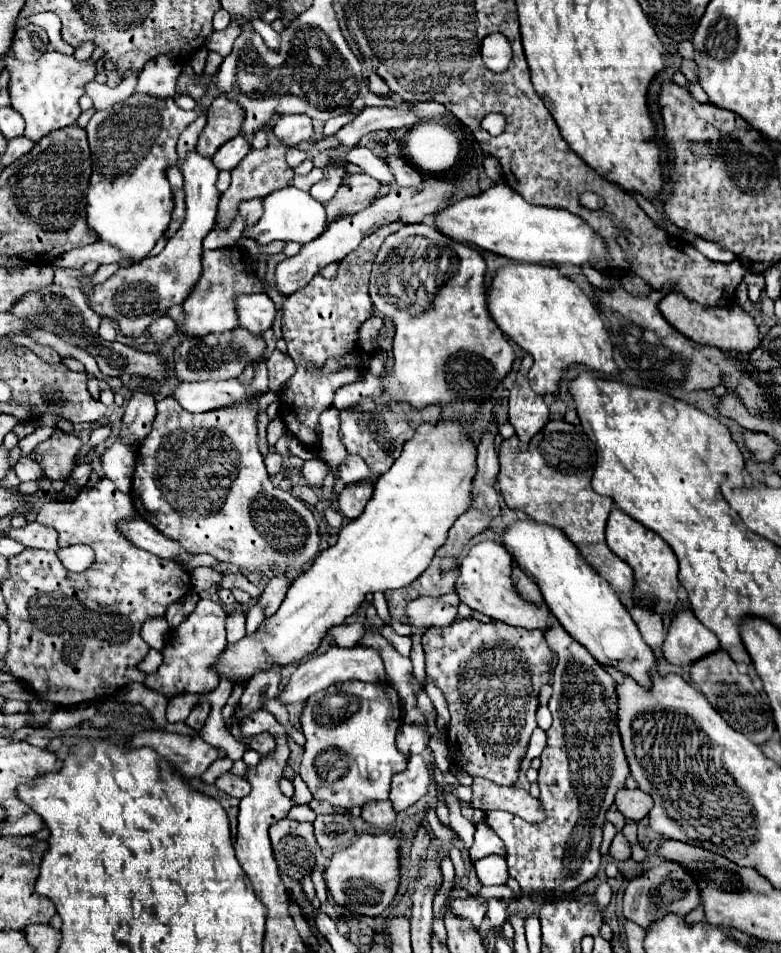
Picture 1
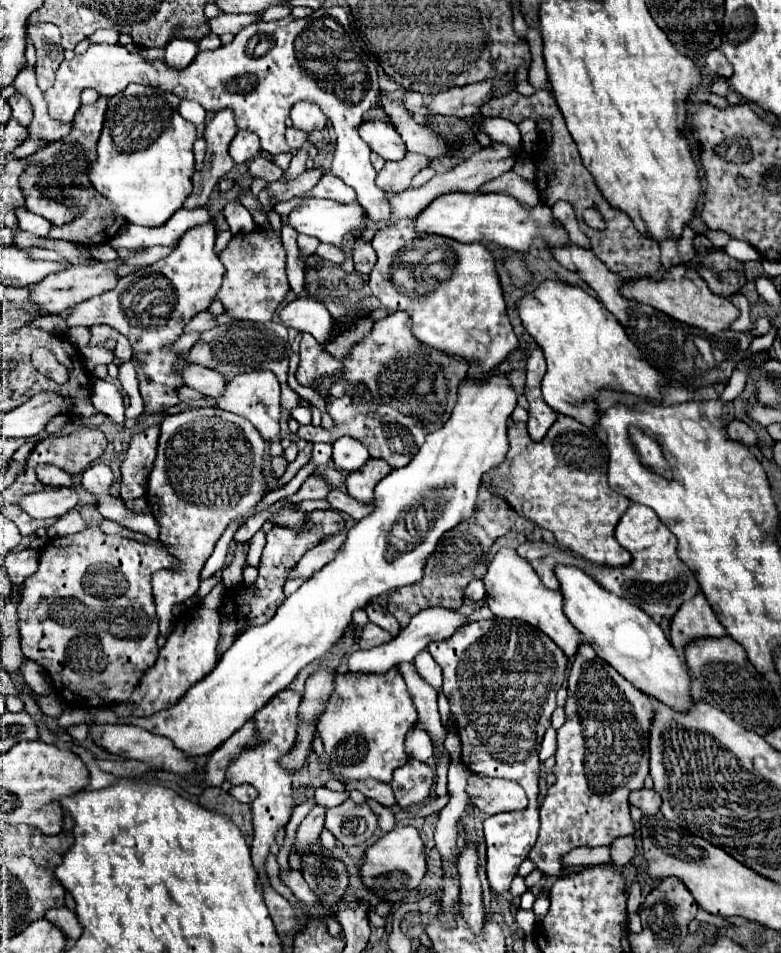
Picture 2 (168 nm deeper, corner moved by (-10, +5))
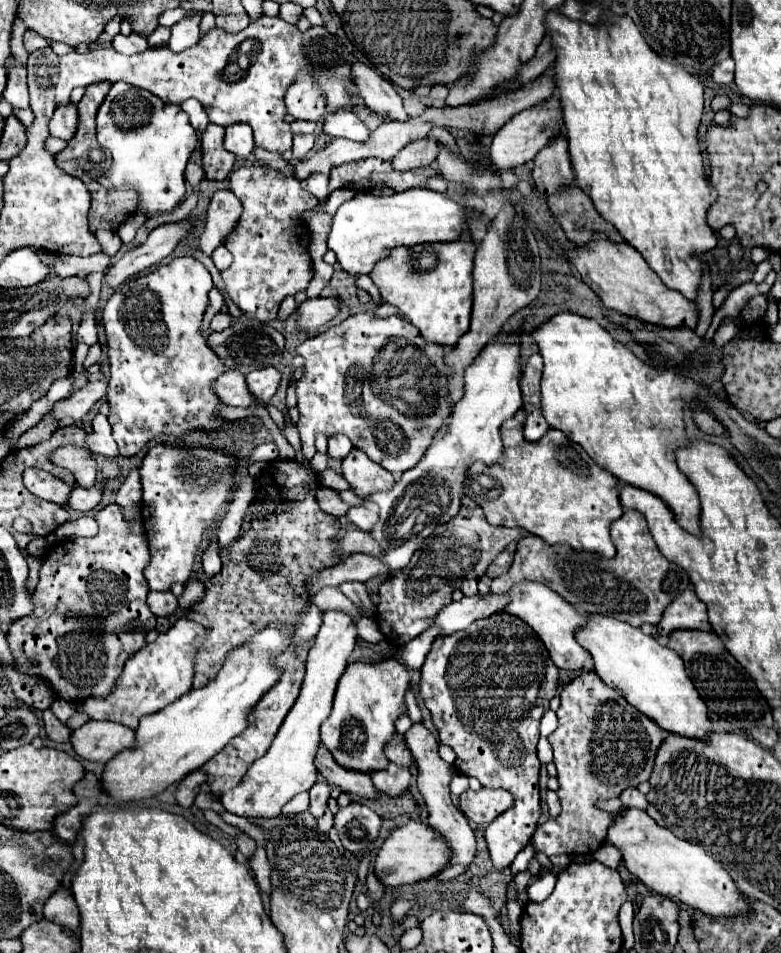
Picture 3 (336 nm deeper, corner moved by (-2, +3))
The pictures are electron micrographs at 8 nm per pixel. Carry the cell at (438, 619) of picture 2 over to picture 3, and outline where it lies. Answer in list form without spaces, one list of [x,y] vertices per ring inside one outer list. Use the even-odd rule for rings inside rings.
[[[476,594],[470,598],[462,598],[460,602],[452,602],[446,608],[442,608],[438,616],[432,620],[432,624],[440,626],[442,634],[452,634],[468,628],[478,618],[502,612],[508,602],[510,602],[508,596],[498,596],[498,594],[488,594],[488,596]]]

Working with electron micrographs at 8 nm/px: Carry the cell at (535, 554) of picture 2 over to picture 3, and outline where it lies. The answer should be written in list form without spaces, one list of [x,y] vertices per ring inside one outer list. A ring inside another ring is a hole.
[[[626,510],[618,520],[610,526],[610,536],[616,546],[614,558],[596,556],[592,564],[580,564],[580,552],[570,548],[568,544],[546,544],[538,536],[526,536],[518,542],[518,550],[514,556],[512,568],[498,576],[490,590],[494,594],[506,594],[514,582],[534,580],[546,584],[554,592],[558,592],[566,602],[578,606],[586,616],[604,614],[614,616],[616,620],[628,622],[636,628],[644,624],[656,626],[666,610],[666,606],[688,588],[690,578],[686,572],[670,572],[672,562],[668,562],[658,550],[646,518],[636,510]]]

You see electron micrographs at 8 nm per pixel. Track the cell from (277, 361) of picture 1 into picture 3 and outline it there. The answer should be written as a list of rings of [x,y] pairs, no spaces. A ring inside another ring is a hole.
[[[370,310],[370,312],[364,312],[364,314],[354,314],[354,316],[350,316],[348,320],[344,320],[342,324],[338,324],[338,326],[326,330],[324,334],[318,334],[318,336],[314,336],[314,338],[302,342],[302,344],[298,346],[298,354],[306,358],[306,366],[304,366],[304,368],[306,368],[306,374],[304,374],[304,378],[298,382],[298,390],[296,390],[296,394],[298,394],[298,410],[300,410],[298,430],[300,430],[300,440],[302,440],[302,454],[304,454],[306,460],[310,460],[310,454],[316,452],[316,448],[314,448],[314,436],[316,436],[316,432],[322,432],[322,434],[326,434],[326,436],[332,436],[332,434],[342,432],[342,434],[346,434],[346,436],[352,440],[352,444],[354,444],[356,448],[364,450],[370,460],[374,460],[376,464],[384,466],[384,468],[390,470],[394,476],[398,476],[398,474],[402,474],[402,472],[414,468],[414,464],[418,464],[418,460],[424,456],[426,448],[430,446],[430,440],[434,438],[434,434],[436,434],[436,432],[446,424],[446,420],[448,420],[448,416],[446,416],[446,414],[448,414],[448,404],[446,404],[446,398],[444,398],[444,394],[446,394],[446,384],[448,384],[448,368],[444,366],[444,360],[442,360],[442,358],[444,358],[444,348],[438,346],[438,344],[434,344],[434,342],[422,340],[422,336],[418,336],[418,328],[414,328],[410,322],[406,322],[406,320],[400,318],[400,316],[378,318],[372,310]]]

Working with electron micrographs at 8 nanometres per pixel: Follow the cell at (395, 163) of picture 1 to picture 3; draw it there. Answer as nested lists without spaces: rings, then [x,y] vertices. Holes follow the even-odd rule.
[[[342,110],[342,112],[326,114],[324,134],[332,136],[332,138],[346,138],[346,140],[362,142],[370,136],[370,130],[364,126],[364,122],[352,110]]]

